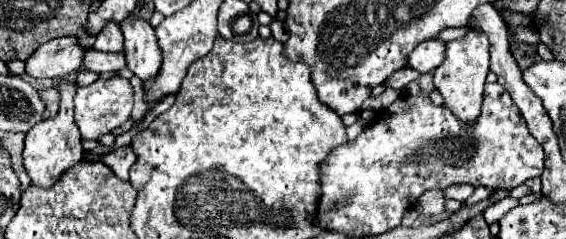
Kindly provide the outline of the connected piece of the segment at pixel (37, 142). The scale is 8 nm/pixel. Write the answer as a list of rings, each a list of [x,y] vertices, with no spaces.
[[[60,81],[58,91],[62,97],[60,111],[56,117],[44,119],[42,123],[36,123],[28,133],[26,133],[26,147],[24,147],[24,167],[32,179],[34,185],[38,187],[50,187],[60,173],[64,173],[68,167],[78,163],[84,157],[82,149],[82,139],[80,131],[74,123],[74,91],[76,83],[74,81]]]

